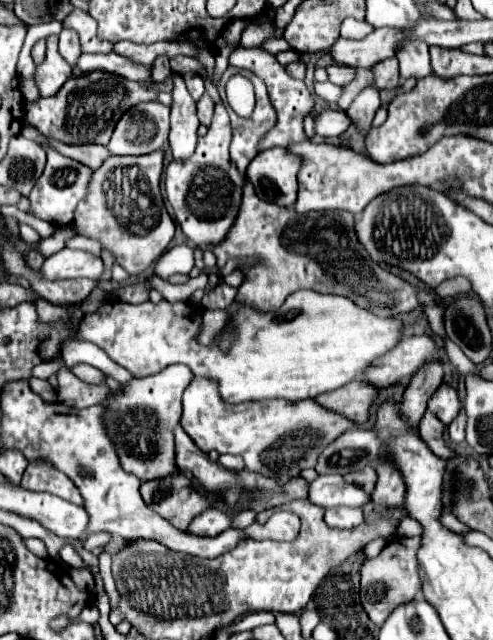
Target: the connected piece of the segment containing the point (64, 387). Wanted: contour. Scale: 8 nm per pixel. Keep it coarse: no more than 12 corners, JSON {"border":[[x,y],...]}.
{"border":[[64,365],[56,373],[60,403],[84,409],[110,395],[104,383],[82,383]]}

